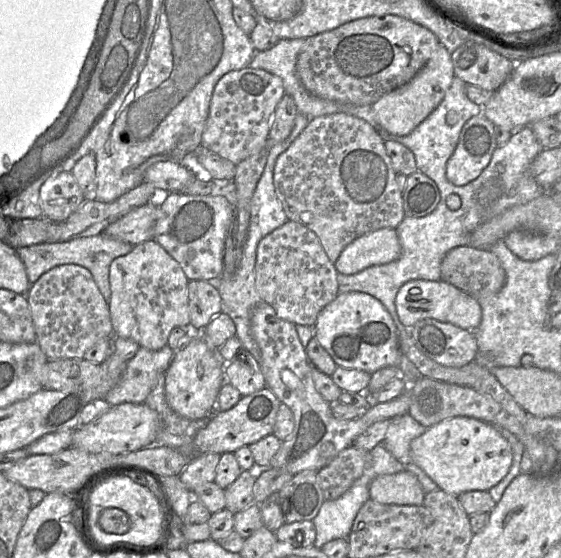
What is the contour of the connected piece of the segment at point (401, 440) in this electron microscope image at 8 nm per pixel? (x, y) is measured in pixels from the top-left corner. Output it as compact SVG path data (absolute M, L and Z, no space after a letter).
M406 413L391 419L385 438L381 443L399 462L407 465L412 463L410 451L412 440L422 435L426 429Z

